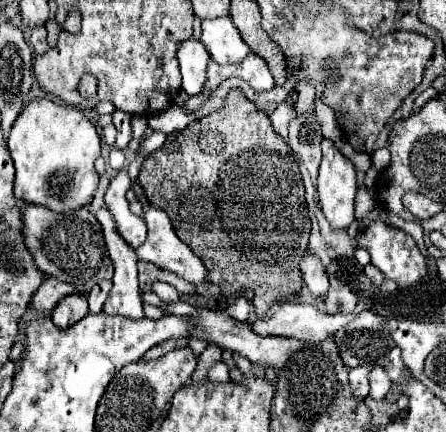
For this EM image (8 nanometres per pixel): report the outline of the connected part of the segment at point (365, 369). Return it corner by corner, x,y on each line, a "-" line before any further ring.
371,365
349,369
349,387
357,399
367,397
367,373
369,373
369,369
371,369

